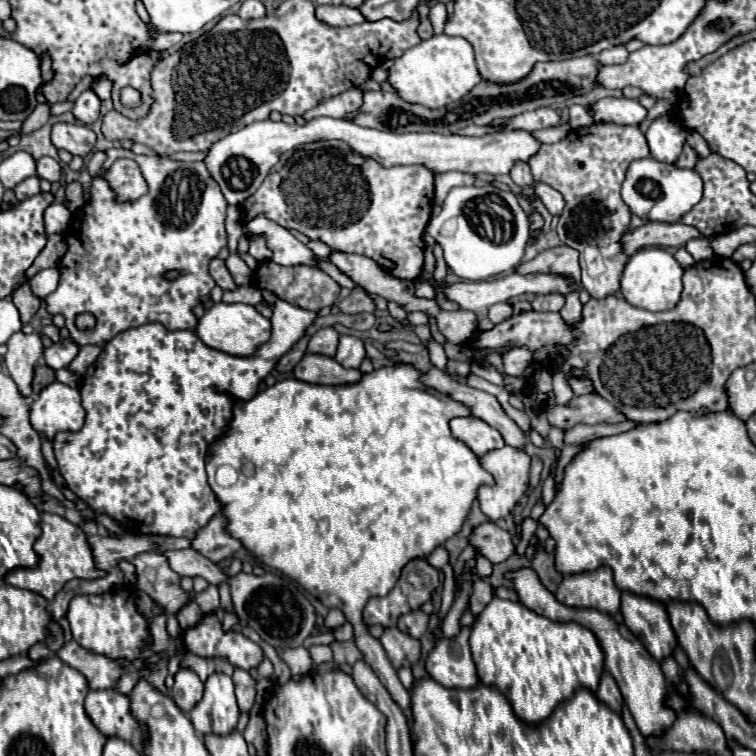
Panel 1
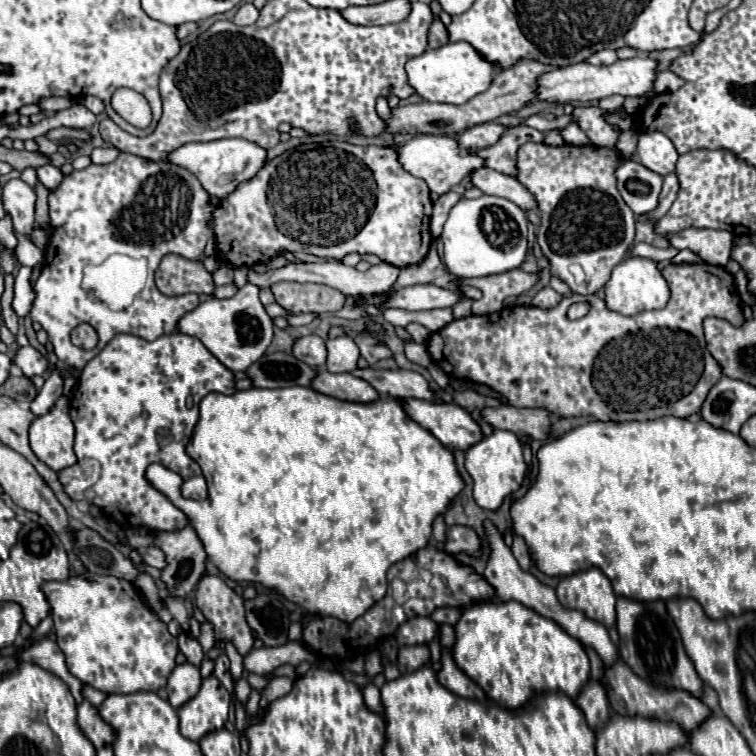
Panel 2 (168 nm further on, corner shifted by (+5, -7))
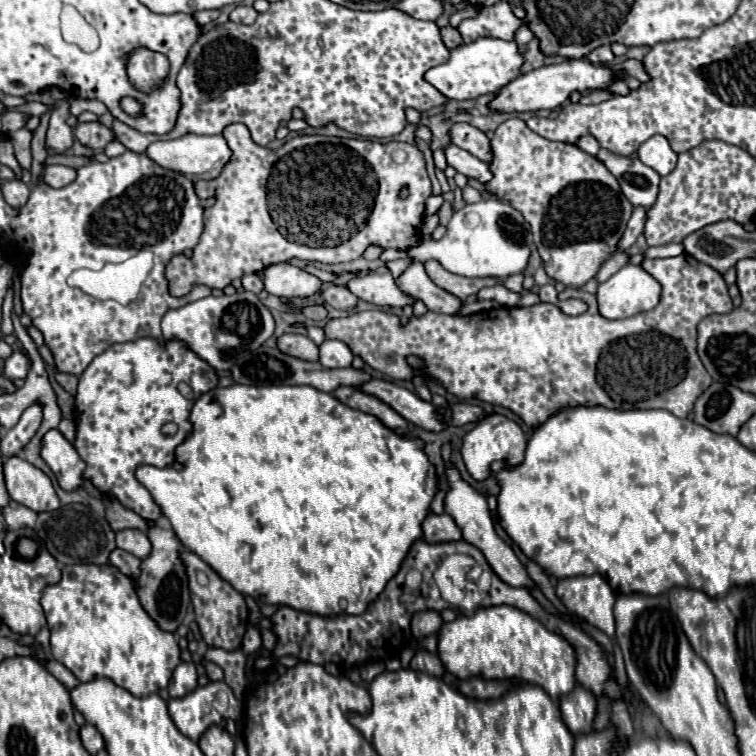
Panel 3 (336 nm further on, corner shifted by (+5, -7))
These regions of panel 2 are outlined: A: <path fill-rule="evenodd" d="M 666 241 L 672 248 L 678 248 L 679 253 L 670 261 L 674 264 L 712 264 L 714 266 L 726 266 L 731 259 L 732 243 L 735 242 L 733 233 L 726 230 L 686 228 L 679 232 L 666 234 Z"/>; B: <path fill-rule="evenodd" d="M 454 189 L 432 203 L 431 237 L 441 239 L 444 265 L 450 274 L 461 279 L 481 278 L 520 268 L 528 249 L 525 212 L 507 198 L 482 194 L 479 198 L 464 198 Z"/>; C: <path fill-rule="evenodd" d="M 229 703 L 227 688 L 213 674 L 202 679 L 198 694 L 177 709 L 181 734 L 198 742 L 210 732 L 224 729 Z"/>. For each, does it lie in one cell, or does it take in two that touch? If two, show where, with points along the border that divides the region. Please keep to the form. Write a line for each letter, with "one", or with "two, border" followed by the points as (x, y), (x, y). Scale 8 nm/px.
A: two, border (679, 251), (685, 248), (690, 249), (704, 261)
B: two, border (463, 198), (447, 212), (447, 217), (440, 231), (440, 238)
C: one

